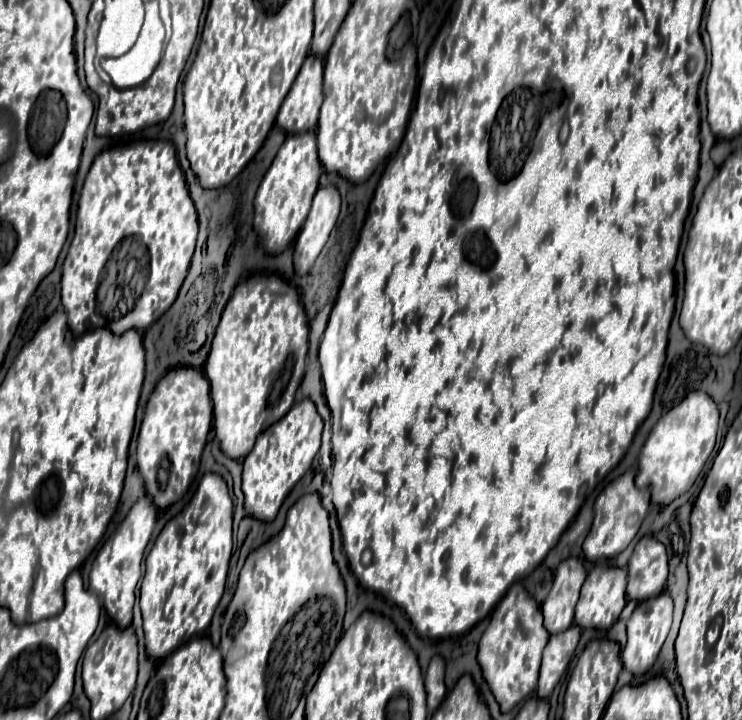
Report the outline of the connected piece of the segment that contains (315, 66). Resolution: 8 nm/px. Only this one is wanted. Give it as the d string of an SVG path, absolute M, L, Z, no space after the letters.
M308 54L288 96L284 98L276 124L286 132L304 132L304 128L314 130L318 124L318 110L322 106L322 72L324 72L324 58L316 54Z

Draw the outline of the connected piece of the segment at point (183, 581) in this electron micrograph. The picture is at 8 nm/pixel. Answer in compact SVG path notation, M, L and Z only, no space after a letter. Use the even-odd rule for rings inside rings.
M204 474L190 502L180 510L180 514L176 514L170 522L166 522L146 558L146 574L140 586L140 608L144 618L146 652L150 658L168 656L180 644L186 644L192 636L208 628L212 614L224 594L230 556L232 556L232 498L228 494L228 486L222 476ZM208 506L212 506L210 516L204 522L198 522L198 516L204 510L208 510Z

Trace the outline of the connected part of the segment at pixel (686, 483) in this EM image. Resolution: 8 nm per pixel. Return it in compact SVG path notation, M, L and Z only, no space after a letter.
M704 390L690 392L680 404L676 404L656 422L640 452L636 474L636 486L652 488L652 504L666 506L694 484L710 452L714 450L716 430L718 430L718 406Z

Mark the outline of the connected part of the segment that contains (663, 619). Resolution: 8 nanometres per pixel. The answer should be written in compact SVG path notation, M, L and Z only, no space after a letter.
M666 592L640 602L628 620L628 642L622 650L624 668L628 668L636 676L644 674L654 664L654 660L668 636L670 624L672 624L672 598Z

